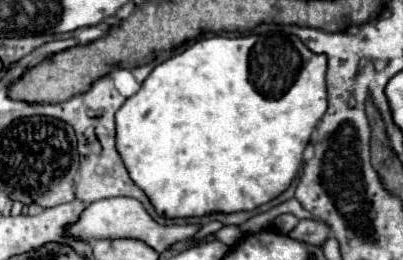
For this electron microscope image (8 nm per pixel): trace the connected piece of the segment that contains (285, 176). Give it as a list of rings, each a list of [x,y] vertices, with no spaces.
[[[262,26],[258,34],[242,38],[212,36],[198,40],[184,52],[158,64],[150,72],[150,76],[142,82],[142,88],[132,98],[128,98],[116,112],[116,150],[124,158],[124,166],[132,182],[150,198],[154,210],[164,218],[198,218],[216,212],[220,214],[248,212],[274,200],[292,184],[292,180],[298,174],[298,168],[302,166],[304,148],[324,112],[326,112],[326,56],[310,52],[294,34],[282,32],[280,26]]]

